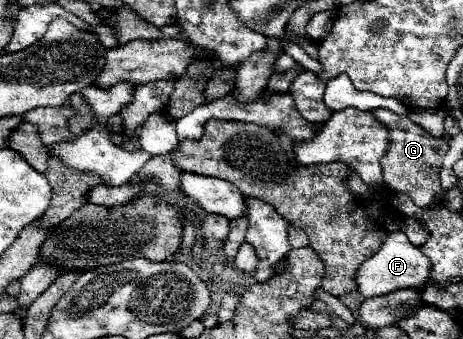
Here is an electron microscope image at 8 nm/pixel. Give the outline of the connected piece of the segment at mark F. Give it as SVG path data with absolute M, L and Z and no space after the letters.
M394 231L386 237L380 251L374 253L370 259L366 259L366 263L358 269L356 273L358 291L364 297L378 297L400 289L410 289L410 287L420 289L430 281L430 271L432 271L430 259L418 247L414 247L402 231Z

